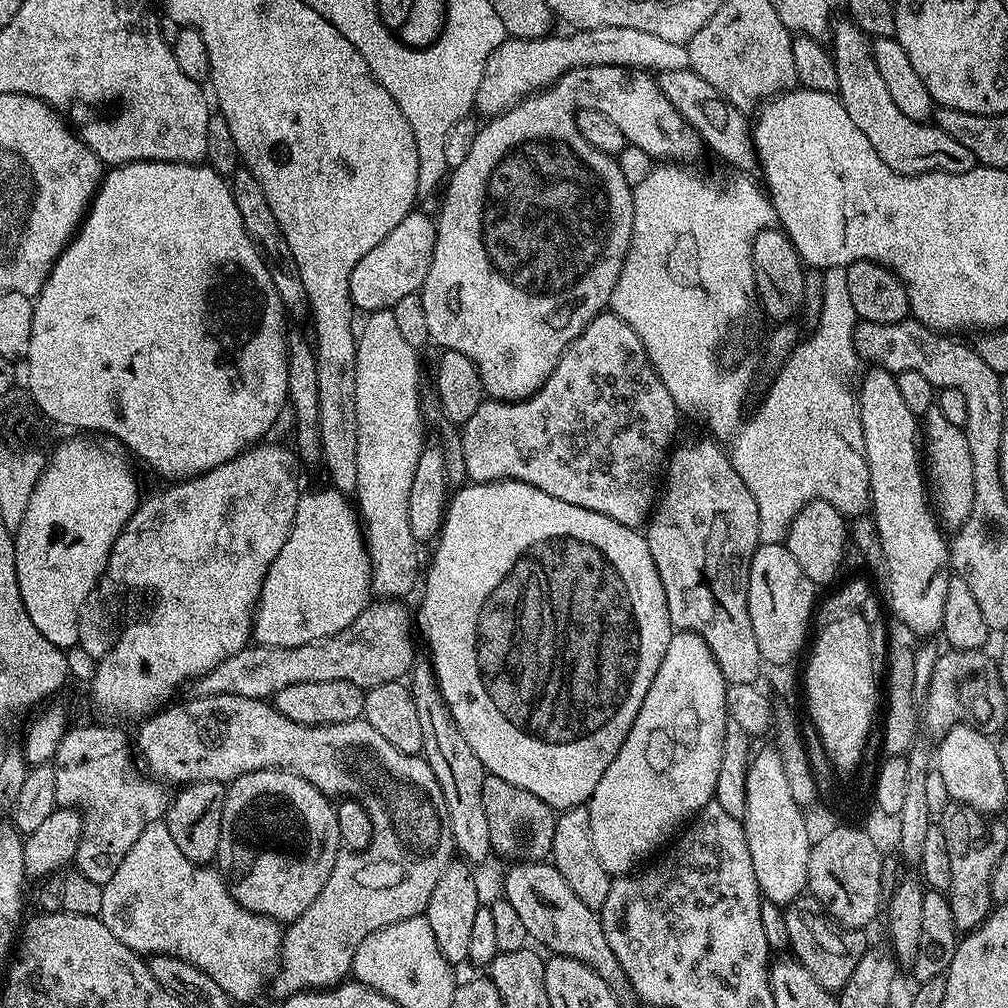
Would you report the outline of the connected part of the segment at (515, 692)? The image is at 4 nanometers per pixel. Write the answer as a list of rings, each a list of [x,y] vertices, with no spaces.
[[[507,479],[492,480],[488,484],[468,482],[453,491],[434,547],[432,561],[429,564],[427,561],[426,575],[422,580],[424,597],[420,600],[418,632],[428,643],[427,655],[436,672],[436,682],[454,722],[458,722],[458,730],[462,730],[462,738],[466,738],[466,742],[470,742],[470,750],[478,754],[485,773],[502,778],[522,790],[530,790],[530,794],[542,798],[542,802],[549,804],[553,810],[587,805],[606,766],[614,762],[614,754],[618,754],[626,734],[630,734],[630,726],[634,726],[634,718],[638,718],[642,698],[646,698],[646,690],[650,690],[650,682],[654,682],[654,674],[658,674],[666,646],[674,635],[666,610],[662,578],[658,578],[654,558],[650,558],[647,539],[637,529],[622,526],[622,522],[614,522],[614,518],[606,514],[598,514],[582,506],[570,506],[570,502],[550,498],[550,494],[526,482]]]

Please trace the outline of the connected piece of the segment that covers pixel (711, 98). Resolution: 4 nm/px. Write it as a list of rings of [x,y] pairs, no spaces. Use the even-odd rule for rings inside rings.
[[[691,68],[682,70],[666,70],[655,77],[656,84],[661,88],[662,94],[670,100],[678,114],[700,136],[703,147],[712,151],[720,160],[729,164],[729,169],[740,174],[752,174],[757,171],[756,147],[752,141],[752,127],[741,109],[736,108],[720,95],[706,78],[698,78],[698,74]]]

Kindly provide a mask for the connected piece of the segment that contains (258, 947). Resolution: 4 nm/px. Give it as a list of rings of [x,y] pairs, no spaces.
[[[145,823],[142,834],[138,834],[138,842],[134,842],[126,858],[122,858],[122,866],[114,870],[114,878],[110,878],[110,882],[102,887],[104,893],[100,921],[106,930],[110,930],[110,934],[114,934],[114,938],[118,938],[118,942],[130,950],[149,957],[173,956],[198,966],[202,974],[210,974],[210,978],[214,978],[214,982],[226,990],[233,1002],[252,1000],[263,988],[265,991],[266,981],[278,964],[281,925],[269,916],[260,916],[241,906],[228,893],[228,886],[215,867],[190,862],[190,858],[178,850],[174,838],[170,838],[167,823]]]

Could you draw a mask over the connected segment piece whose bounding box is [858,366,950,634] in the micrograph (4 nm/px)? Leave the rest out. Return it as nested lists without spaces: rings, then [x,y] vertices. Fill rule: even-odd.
[[[875,366],[867,370],[869,372],[865,374],[860,388],[858,387],[858,403],[864,439],[864,457],[870,470],[870,512],[876,519],[887,561],[888,600],[886,598],[886,604],[889,609],[892,607],[893,614],[904,623],[901,625],[907,631],[913,634],[939,633],[950,575],[950,544],[946,536],[944,540],[943,534],[940,533],[941,525],[930,511],[930,501],[926,495],[926,477],[922,471],[922,452],[919,447],[916,449],[918,417],[902,399],[893,373]]]

